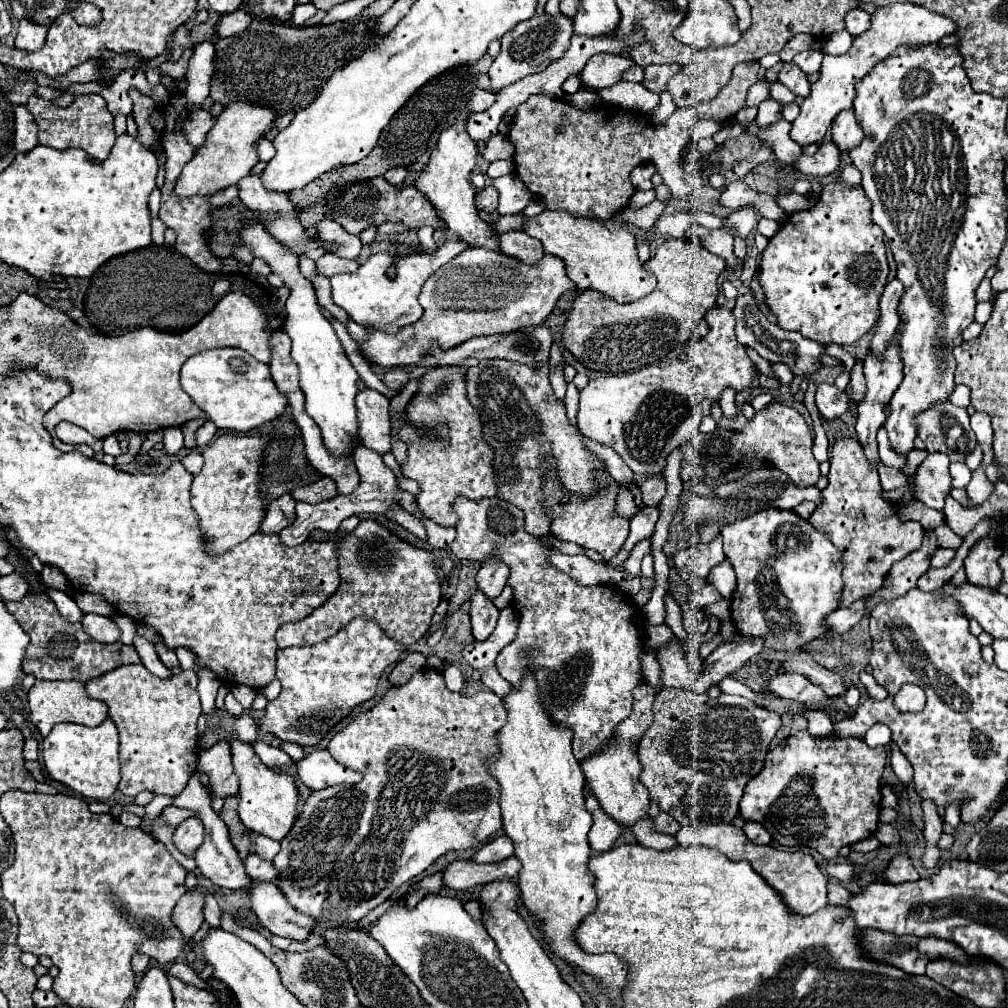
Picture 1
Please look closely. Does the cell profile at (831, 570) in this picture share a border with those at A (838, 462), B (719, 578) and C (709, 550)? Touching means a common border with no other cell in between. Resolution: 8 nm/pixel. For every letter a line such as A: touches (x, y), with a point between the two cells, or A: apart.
A: touches (839, 556)
B: touches (735, 576)
C: touches (722, 545)

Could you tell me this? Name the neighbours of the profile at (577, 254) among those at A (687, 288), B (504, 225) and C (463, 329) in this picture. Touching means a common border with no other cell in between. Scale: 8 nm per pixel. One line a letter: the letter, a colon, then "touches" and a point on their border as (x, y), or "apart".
A: touches (633, 300)
B: touches (521, 222)
C: touches (564, 266)

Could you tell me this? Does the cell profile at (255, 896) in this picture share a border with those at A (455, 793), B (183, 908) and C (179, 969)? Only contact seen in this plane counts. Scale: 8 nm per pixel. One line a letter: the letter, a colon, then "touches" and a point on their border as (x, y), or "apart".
A: touches (298, 912)
B: apart
C: apart

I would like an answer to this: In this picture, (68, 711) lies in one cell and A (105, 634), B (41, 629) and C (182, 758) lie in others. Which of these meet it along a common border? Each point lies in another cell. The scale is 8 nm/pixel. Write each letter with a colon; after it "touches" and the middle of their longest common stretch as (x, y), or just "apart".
A: apart
B: touches (61, 679)
C: touches (96, 699)

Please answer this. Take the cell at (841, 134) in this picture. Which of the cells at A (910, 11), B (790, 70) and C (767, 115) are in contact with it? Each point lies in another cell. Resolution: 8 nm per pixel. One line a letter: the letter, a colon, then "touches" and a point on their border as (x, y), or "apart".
A: touches (838, 113)
B: apart
C: apart

